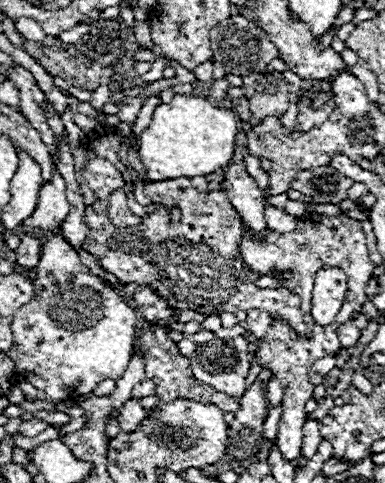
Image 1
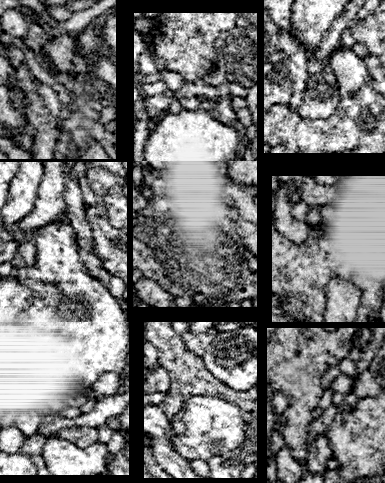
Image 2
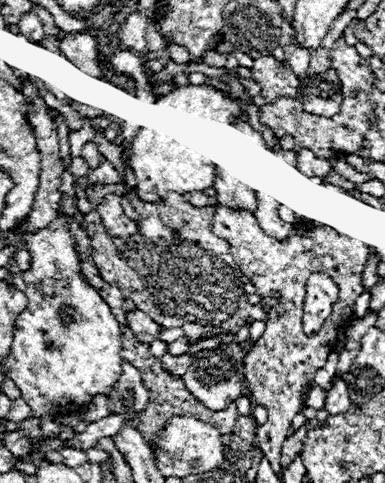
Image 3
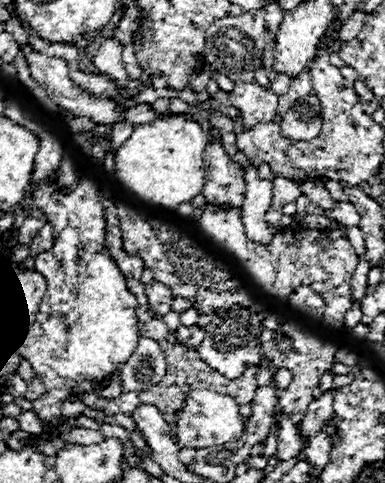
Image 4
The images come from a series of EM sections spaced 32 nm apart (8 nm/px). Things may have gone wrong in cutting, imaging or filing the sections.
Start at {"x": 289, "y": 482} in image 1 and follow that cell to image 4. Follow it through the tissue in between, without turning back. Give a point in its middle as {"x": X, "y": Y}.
{"x": 290, "y": 443}

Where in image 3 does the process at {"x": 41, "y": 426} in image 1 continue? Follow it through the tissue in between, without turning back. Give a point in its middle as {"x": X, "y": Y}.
{"x": 19, "y": 445}

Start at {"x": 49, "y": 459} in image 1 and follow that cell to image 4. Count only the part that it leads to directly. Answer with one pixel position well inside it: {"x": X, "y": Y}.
{"x": 82, "y": 466}

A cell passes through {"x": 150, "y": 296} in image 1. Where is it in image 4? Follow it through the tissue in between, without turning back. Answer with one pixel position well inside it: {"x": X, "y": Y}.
{"x": 160, "y": 300}

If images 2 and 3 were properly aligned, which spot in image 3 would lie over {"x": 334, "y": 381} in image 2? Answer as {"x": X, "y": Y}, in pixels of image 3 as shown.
{"x": 310, "y": 394}

